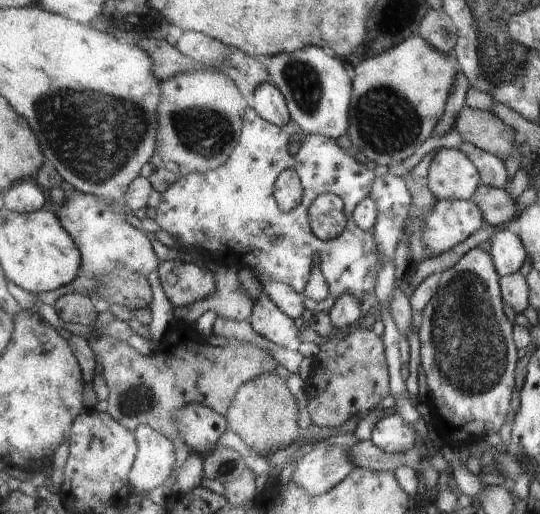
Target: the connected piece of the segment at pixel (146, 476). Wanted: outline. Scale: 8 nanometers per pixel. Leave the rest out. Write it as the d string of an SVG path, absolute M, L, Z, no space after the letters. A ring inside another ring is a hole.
M140 425L136 432L139 454L131 481L137 492L148 494L166 485L176 468L176 446L172 439L150 425Z

